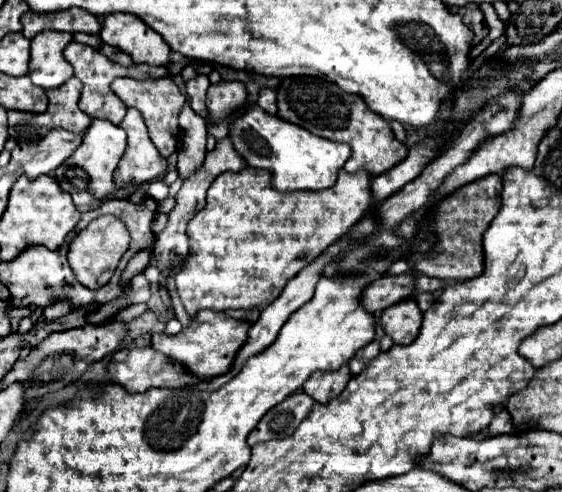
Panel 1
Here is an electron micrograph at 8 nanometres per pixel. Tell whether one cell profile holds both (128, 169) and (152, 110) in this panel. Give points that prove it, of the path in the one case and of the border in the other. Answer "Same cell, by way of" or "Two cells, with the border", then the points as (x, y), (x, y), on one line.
Two cells, with the border (127, 108), (133, 107), (141, 112), (151, 142), (155, 144), (161, 156), (167, 159)

